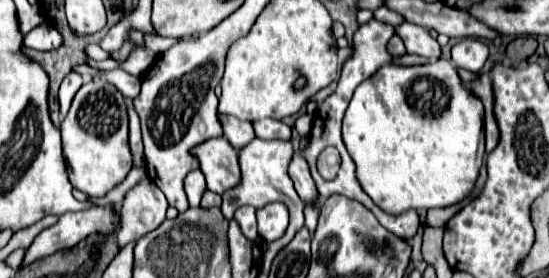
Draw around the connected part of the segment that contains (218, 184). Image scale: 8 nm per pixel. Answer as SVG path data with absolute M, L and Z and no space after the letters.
M213 138L195 148L201 172L207 178L207 188L215 194L227 192L241 182L239 154L225 138Z

